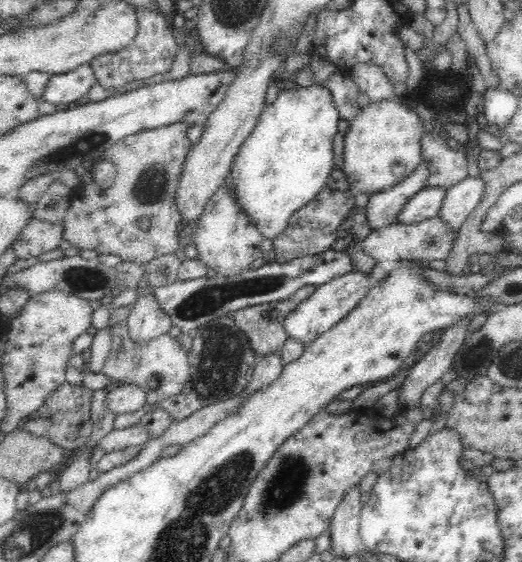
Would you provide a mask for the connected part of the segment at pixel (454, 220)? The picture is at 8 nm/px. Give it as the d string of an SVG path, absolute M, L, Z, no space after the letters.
M469 176L447 189L438 216L444 224L448 224L455 237L481 202L484 188L485 184L480 178Z

